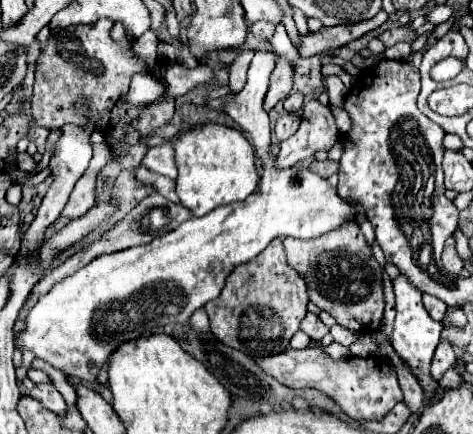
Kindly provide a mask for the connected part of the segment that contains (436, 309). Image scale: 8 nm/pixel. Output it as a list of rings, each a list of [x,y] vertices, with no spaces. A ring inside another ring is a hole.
[[[424,294],[424,308],[436,322],[442,322],[446,316],[446,310],[448,310],[448,306],[444,302],[440,302],[436,296],[428,296],[428,294]]]

